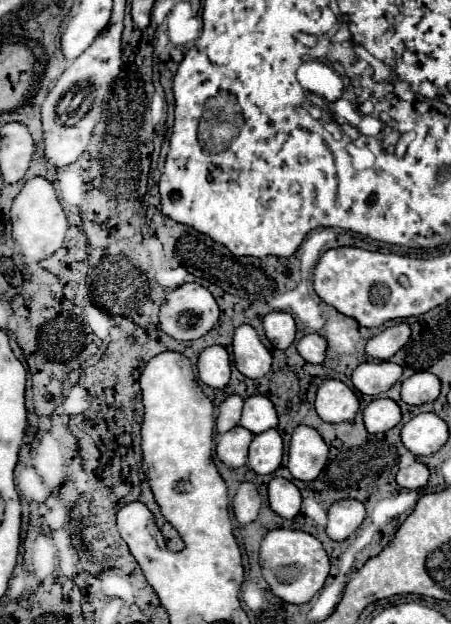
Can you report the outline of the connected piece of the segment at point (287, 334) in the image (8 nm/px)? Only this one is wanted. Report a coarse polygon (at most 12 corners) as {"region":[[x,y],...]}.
{"region":[[282,311],[264,317],[272,347],[286,349],[296,335],[294,317]]}

